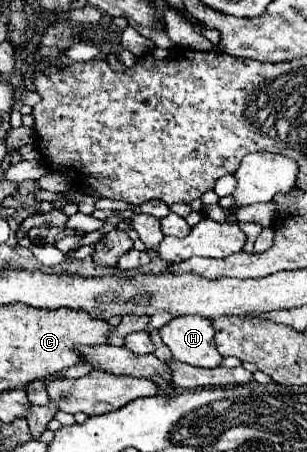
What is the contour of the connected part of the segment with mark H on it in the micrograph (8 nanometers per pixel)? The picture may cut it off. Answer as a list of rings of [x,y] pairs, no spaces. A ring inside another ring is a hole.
[[[176,317],[160,329],[160,335],[176,361],[208,369],[222,365],[224,357],[214,345],[214,327],[206,317]]]

